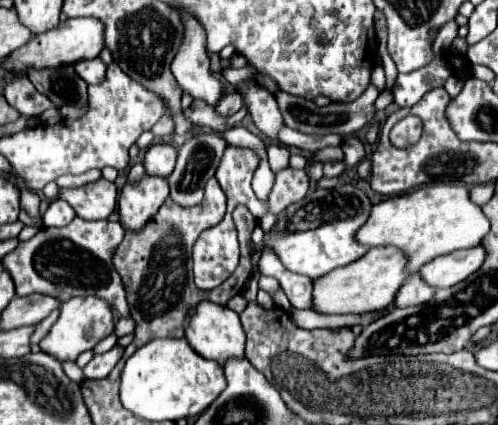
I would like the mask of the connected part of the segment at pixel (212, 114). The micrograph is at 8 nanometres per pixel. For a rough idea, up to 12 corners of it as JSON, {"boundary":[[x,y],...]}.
{"boundary":[[192,102],[184,116],[192,124],[218,132],[238,126],[247,113],[246,106],[234,116],[218,114],[202,102]]}

